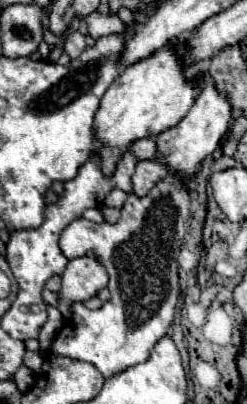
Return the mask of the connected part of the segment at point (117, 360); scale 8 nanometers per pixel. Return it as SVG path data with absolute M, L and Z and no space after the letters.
M204 73L202 93L196 97L186 117L154 137L158 159L164 161L164 169L168 171L166 177L144 197L130 193L116 223L92 223L78 217L78 223L72 221L60 233L60 249L68 259L76 255L96 255L104 263L110 275L110 305L102 305L94 311L84 305L72 305L70 319L56 333L50 353L88 361L108 379L130 365L146 361L152 347L168 335L180 295L176 257L190 221L190 185L198 165L220 145L228 123L230 105L216 91L212 77Z

